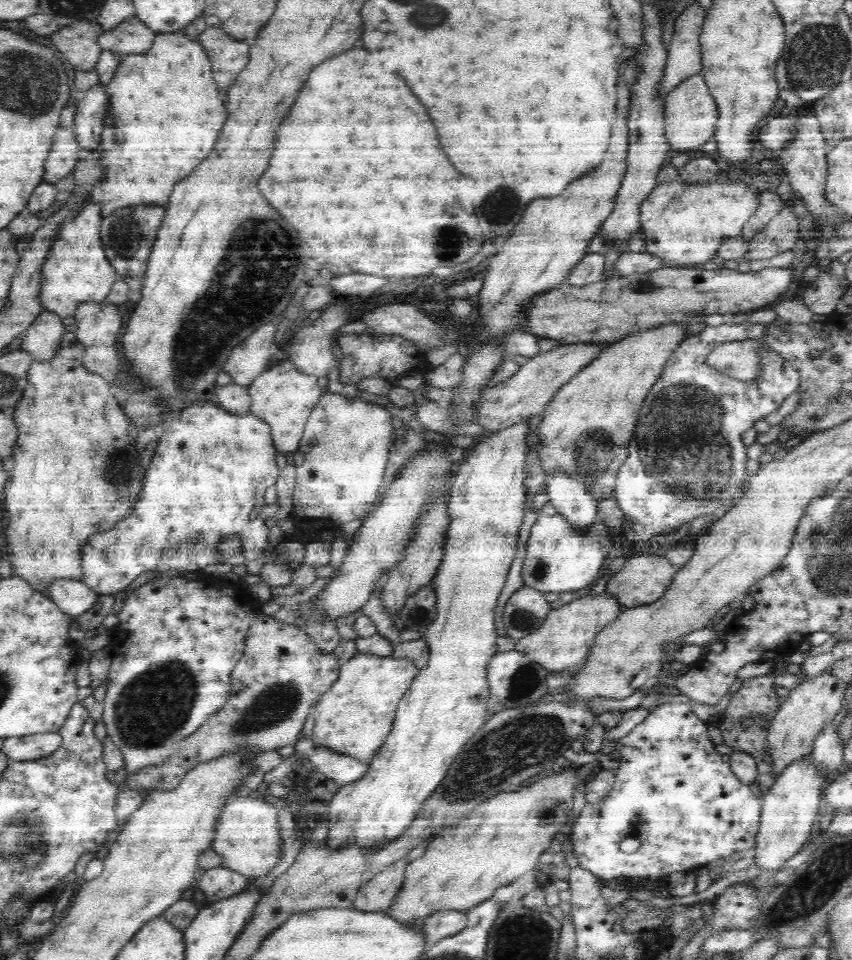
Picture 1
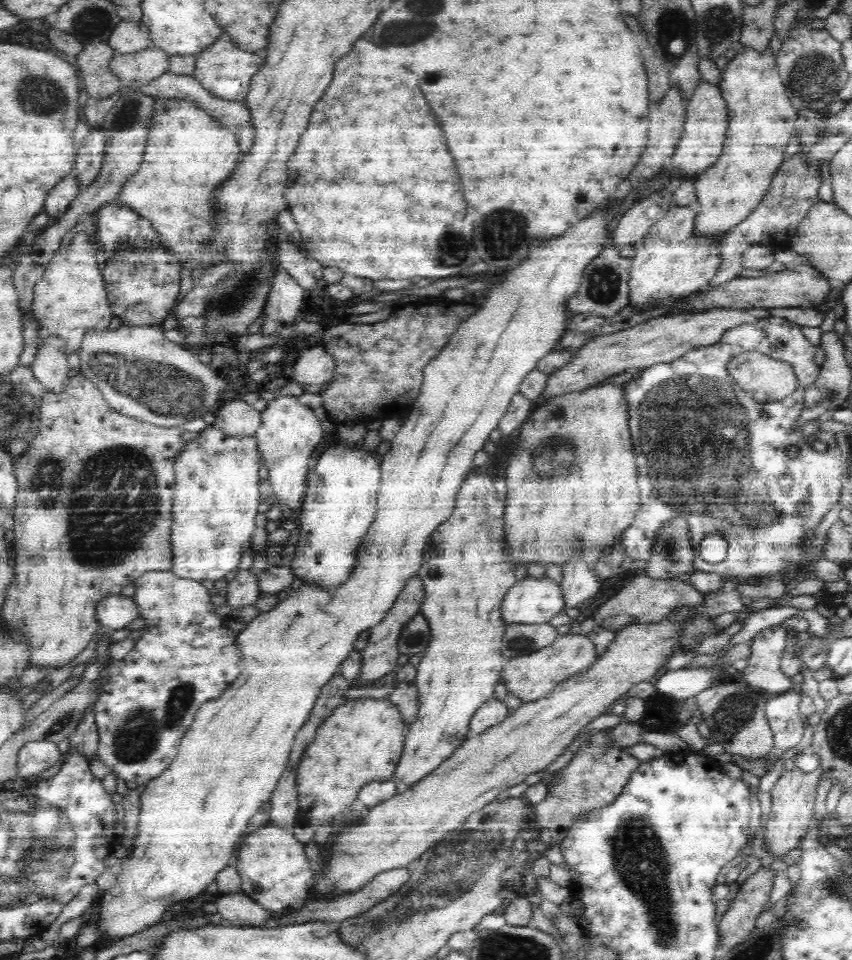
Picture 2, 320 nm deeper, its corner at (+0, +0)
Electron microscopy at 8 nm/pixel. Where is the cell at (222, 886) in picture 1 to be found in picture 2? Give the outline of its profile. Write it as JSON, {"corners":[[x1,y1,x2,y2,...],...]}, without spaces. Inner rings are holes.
{"corners":[[243,892,218,894,216,905,223,922,230,925,262,927,262,924,266,924,268,921,268,916,272,915,271,911,260,906]]}

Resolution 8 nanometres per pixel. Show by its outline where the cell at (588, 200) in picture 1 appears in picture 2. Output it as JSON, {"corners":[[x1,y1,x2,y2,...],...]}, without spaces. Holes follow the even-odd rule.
{"corners":[[602,210,598,214,591,214,590,212,574,224,576,226,566,229,560,238,556,238,556,240,552,238,552,242,546,242,542,246,532,244,532,248,530,248,532,252,530,252,528,260,524,260,518,268,514,268,512,272,508,272,506,274,506,282,502,282,500,286,494,286,490,290,490,294,486,296,484,306,477,308,475,314,461,324,457,332,451,337,451,340,448,341,448,345,440,352,440,355,436,356,436,359,432,360,426,366,420,395,416,398,412,410,406,416,400,430,398,430,396,436,391,440,389,451,381,458,380,471,382,471,383,475,377,496,376,518,374,518,367,532,359,541,355,553,355,563,347,579,343,583,334,585,333,587,322,587,316,581,304,583,300,588,293,590,286,600,279,602,274,609,260,613,248,623,246,628,240,631,238,642,240,651,242,651,242,672,240,676,230,684,219,698,212,699,210,702,206,702,200,706,191,727,186,731,186,734,184,734,180,741,176,758,169,763,168,768,160,776,157,776,146,784,146,788,141,794,140,819,134,854,128,856,128,860,124,862,124,868,120,872,118,882,114,884,112,890,108,890,108,894,102,898,102,904,100,904,100,928,106,932,106,942,112,944,118,938,128,938,130,934,138,934,140,930,156,925,160,922,164,910,170,904,174,904,178,900,184,900,184,898,198,896,202,890,205,890,208,884,216,881,216,876,224,868,233,864,234,854,236,853,237,846,240,846,240,841,245,834,246,828,248,828,248,822,250,822,250,819,256,812,263,808,265,802,271,800,272,793,278,782,280,782,280,776,282,776,282,772,286,770,289,764,289,754,291,753,294,738,296,738,298,730,308,723,307,720,320,696,320,692,322,692,322,688,330,682,330,678,341,668,342,661,346,660,348,655,353,651,353,644,358,640,360,633,363,630,376,626,387,615,386,610,390,611,394,607,398,599,398,594,403,591,403,588,407,584,406,578,411,578,411,576,418,574,419,568,423,563,422,560,424,560,424,548,426,548,426,544,428,544,428,540,436,530,436,527,442,524,452,514,460,485,470,475,470,470,474,467,473,460,475,454,478,450,484,448,484,444,489,441,491,432,498,428,500,419,504,416,506,409,510,407,512,398,519,392,519,387,524,378,526,378,526,374,530,370,535,370,537,363,543,357,551,354,554,350,558,350,556,348,559,346,559,341,556,338,562,339,568,330,568,322,566,321,566,305,568,304,568,300,578,290,579,284,583,279,584,269,600,254,602,244,609,243,606,241,606,238,610,238,610,234,608,234,610,230,606,228,606,218,604,218,604,212]]}

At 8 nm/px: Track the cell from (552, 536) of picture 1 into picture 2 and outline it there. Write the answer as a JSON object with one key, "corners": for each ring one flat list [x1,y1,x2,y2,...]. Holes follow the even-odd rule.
{"corners":[[526,578,514,583,504,597,502,615,506,626,514,621,540,624,542,621,550,622,566,606,567,598,556,582,550,578,544,578,542,582]]}

